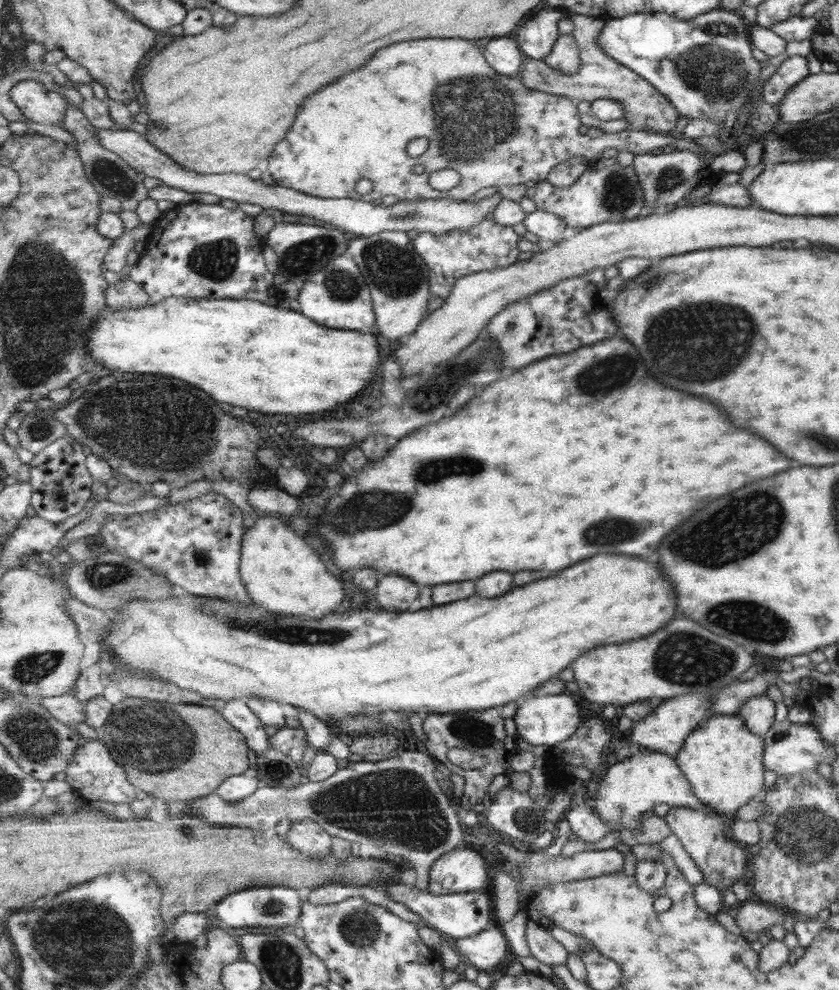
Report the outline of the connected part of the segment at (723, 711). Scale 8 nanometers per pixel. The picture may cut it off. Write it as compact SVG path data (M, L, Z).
M759 671L751 680L732 681L717 691L713 700L717 715L736 715L739 708L753 696L766 694L768 684L775 685L773 671Z

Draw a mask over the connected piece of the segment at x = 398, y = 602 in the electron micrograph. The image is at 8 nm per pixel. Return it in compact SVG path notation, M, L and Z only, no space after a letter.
M401 576L380 577L376 586L376 605L382 610L407 610L417 598L421 588L411 582L409 578L401 578Z

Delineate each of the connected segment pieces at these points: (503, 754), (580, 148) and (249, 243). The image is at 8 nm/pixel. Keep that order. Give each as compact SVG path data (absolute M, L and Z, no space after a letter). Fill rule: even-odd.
M495 708L495 709L485 710L485 711L462 711L461 713L449 713L449 714L438 714L438 713L436 713L436 714L431 714L431 715L424 716L424 717L423 717L423 722L424 722L424 725L422 726L422 728L423 728L424 734L425 734L425 736L426 736L426 743L425 743L425 744L426 744L426 749L429 751L429 754L431 754L431 757L433 757L436 762L442 763L445 767L446 767L446 766L449 766L449 768L451 768L451 770L453 770L453 772L455 772L455 774L461 774L461 776L465 776L465 780L467 780L467 784L465 784L465 798L463 798L463 800L461 801L461 809L462 809L462 810L466 810L466 809L471 810L471 808L472 808L475 804L481 803L481 800L483 800L483 798L489 798L489 800L491 800L491 804L490 804L489 807L484 811L484 813L485 813L485 817L486 817L486 822L487 822L487 820L488 820L488 825L493 828L493 826L491 826L491 824L489 824L489 818L487 818L487 814L489 814L489 808L491 808L491 806L493 806L493 804L495 804L495 796L497 796L497 794L499 794L499 792L501 792L501 790L505 790L505 788L507 788L507 786L504 786L503 788L501 788L500 790L498 790L498 791L495 793L493 799L491 799L491 798L489 797L489 795L488 795L488 793L487 793L487 788L489 788L489 786L491 786L491 782L493 782L493 778L495 778L495 776L499 776L499 774L511 774L511 773L513 772L513 767L511 767L510 762L512 761L513 756L515 755L515 753L518 751L517 747L515 746L515 737L507 736L507 732L505 732L505 719L502 718L502 716L501 716L501 714L500 714L500 712L499 712L499 709L498 709L498 708ZM451 748L467 749L468 751L472 752L473 754L478 754L478 755L480 755L480 756L483 756L483 757L485 758L485 761L487 762L487 764L486 764L485 766L483 766L483 768L480 768L480 767L479 767L479 768L477 768L477 769L475 769L475 770L463 770L463 768L459 768L459 766L453 766L453 764L451 764L451 762L449 762L449 758L447 758L447 752L449 752L449 750L451 750Z
M464 38L409 40L399 42L397 46L387 46L385 50L377 52L375 58L367 62L367 66L349 72L347 76L307 98L287 136L275 145L267 170L275 184L321 198L354 198L372 202L385 196L395 196L399 201L444 196L473 203L473 196L483 188L525 184L529 180L537 183L547 181L548 174L558 164L575 157L585 157L596 163L607 148L626 150L635 156L669 144L681 150L698 153L707 151L693 139L681 140L670 134L629 128L591 138L579 132L579 116L575 100L533 90L525 86L521 78L499 74L474 41ZM413 138L426 138L429 142L428 149L414 158L405 150ZM421 165L424 171L415 174L413 168ZM445 168L456 170L462 177L457 188L443 192L433 188L429 179L432 172ZM363 172L365 178L373 182L371 194L365 196L357 194L355 190L357 180L363 178Z
M193 200L176 205L172 213L159 224L152 243L136 265L128 268L124 276L137 282L151 297L152 304L169 297L247 299L275 306L279 302L279 288L275 286L275 274L267 270L263 248L267 242L255 232L255 218L244 214L239 208L227 209L220 204L202 204Z

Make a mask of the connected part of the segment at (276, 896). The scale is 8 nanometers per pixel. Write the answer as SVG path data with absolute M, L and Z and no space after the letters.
M251 887L224 896L216 904L216 916L221 924L228 929L245 928L245 926L264 926L285 931L286 926L293 926L293 924L295 924L295 927L299 926L303 896L302 891L293 887Z

